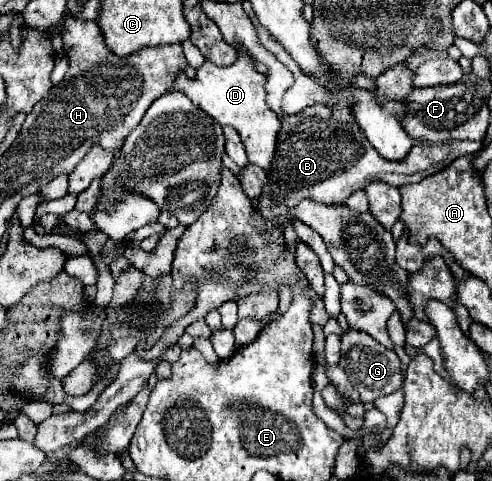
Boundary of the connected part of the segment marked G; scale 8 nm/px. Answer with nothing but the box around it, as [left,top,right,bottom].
[340,328,402,402]

